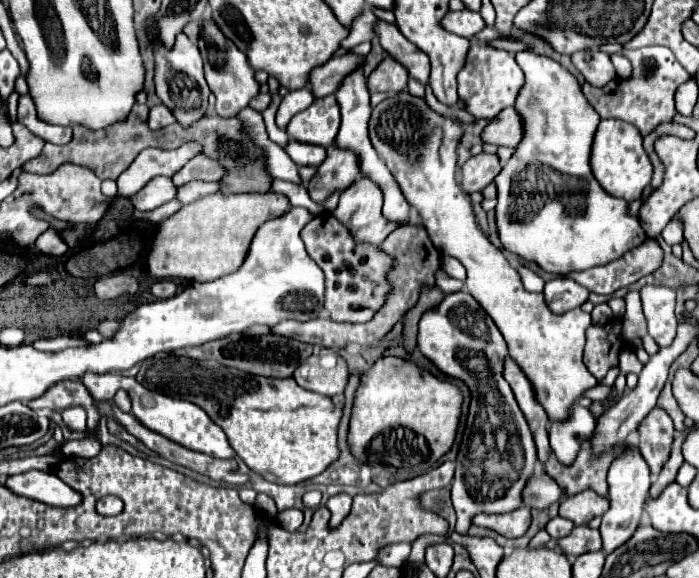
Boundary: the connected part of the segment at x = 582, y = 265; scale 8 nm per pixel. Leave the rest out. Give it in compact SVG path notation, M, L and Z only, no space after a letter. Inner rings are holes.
M519 51L515 59L525 75L525 83L521 85L521 93L517 93L515 105L515 111L521 115L521 119L525 119L525 139L515 147L515 153L503 165L501 175L493 179L497 187L495 225L499 241L503 249L529 263L537 263L543 271L555 275L611 263L629 249L645 243L647 235L639 225L639 219L627 215L627 201L605 193L591 173L591 141L601 119L583 97L577 79L557 61L527 51Z

